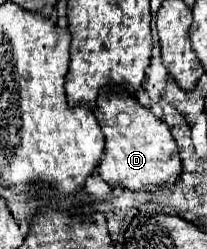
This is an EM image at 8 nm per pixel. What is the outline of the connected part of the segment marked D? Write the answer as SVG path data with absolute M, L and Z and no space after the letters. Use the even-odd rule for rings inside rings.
M101 91L93 113L97 113L97 121L105 135L105 155L97 169L105 183L129 191L155 193L179 181L181 159L171 131L149 109L141 107L135 97L127 91Z

